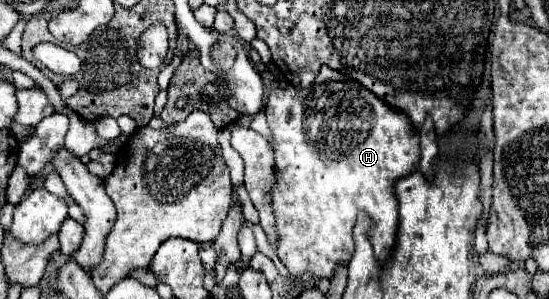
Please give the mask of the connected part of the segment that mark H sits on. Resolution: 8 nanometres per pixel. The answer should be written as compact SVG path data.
M321 66L309 88L291 86L273 90L267 98L265 114L273 134L275 168L279 174L273 190L273 210L281 236L277 256L291 276L301 278L303 272L311 272L315 278L331 278L339 262L349 262L353 254L351 230L359 210L365 210L373 218L375 226L369 232L371 242L375 256L385 260L391 254L397 232L397 198L393 186L397 178L411 174L419 164L419 134L415 132L411 118L329 66Z

